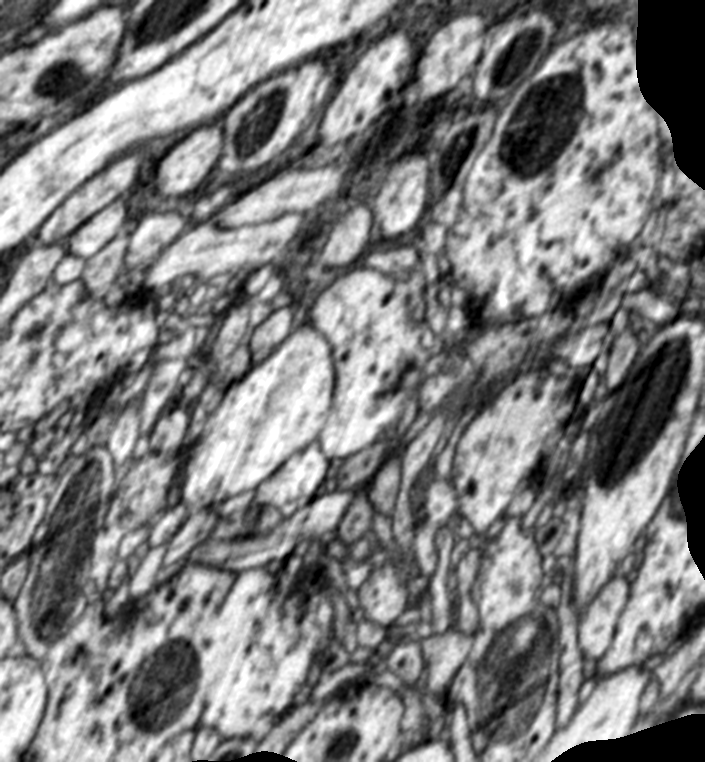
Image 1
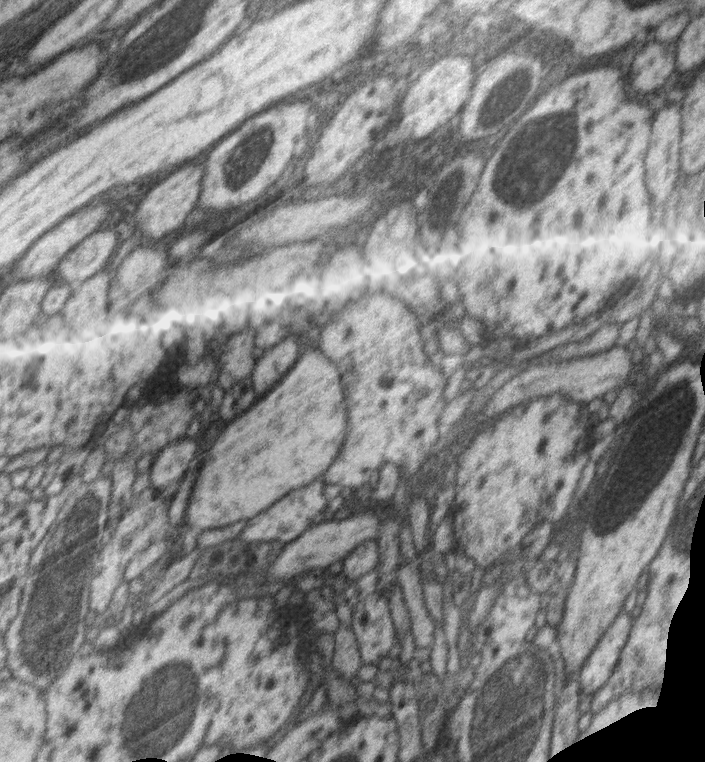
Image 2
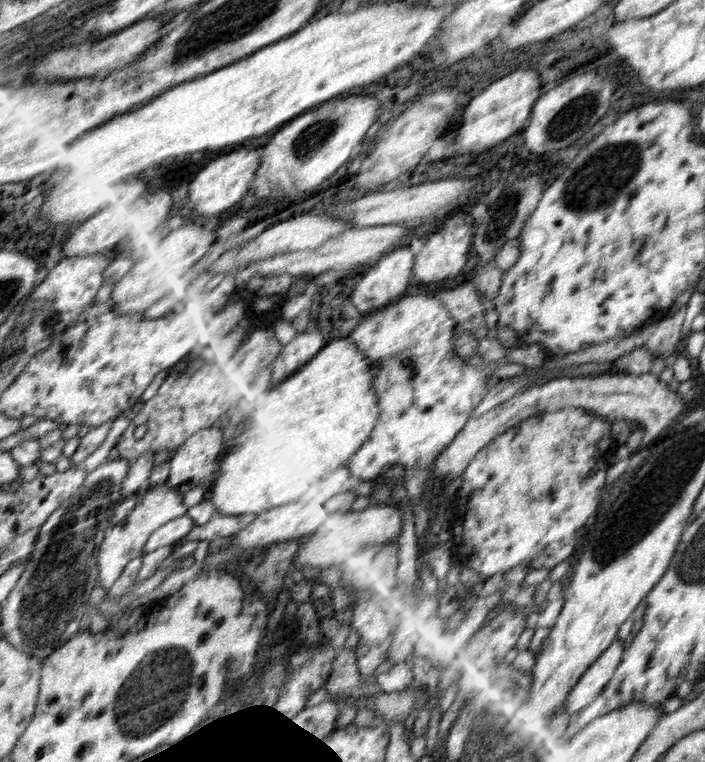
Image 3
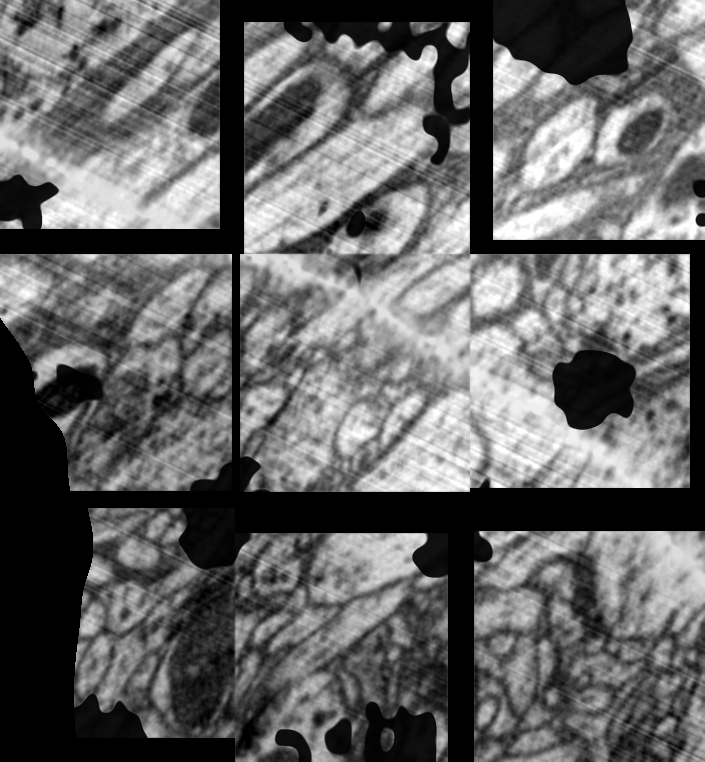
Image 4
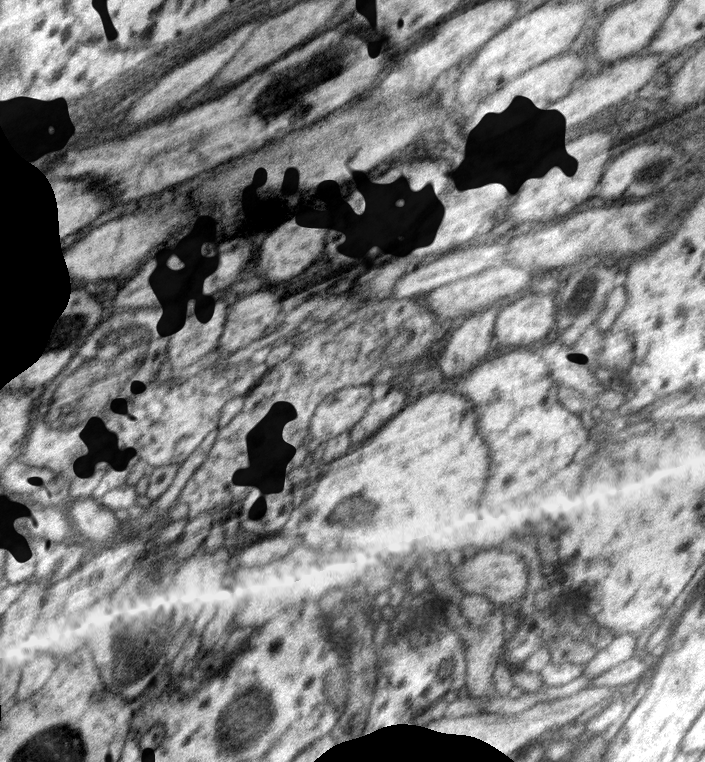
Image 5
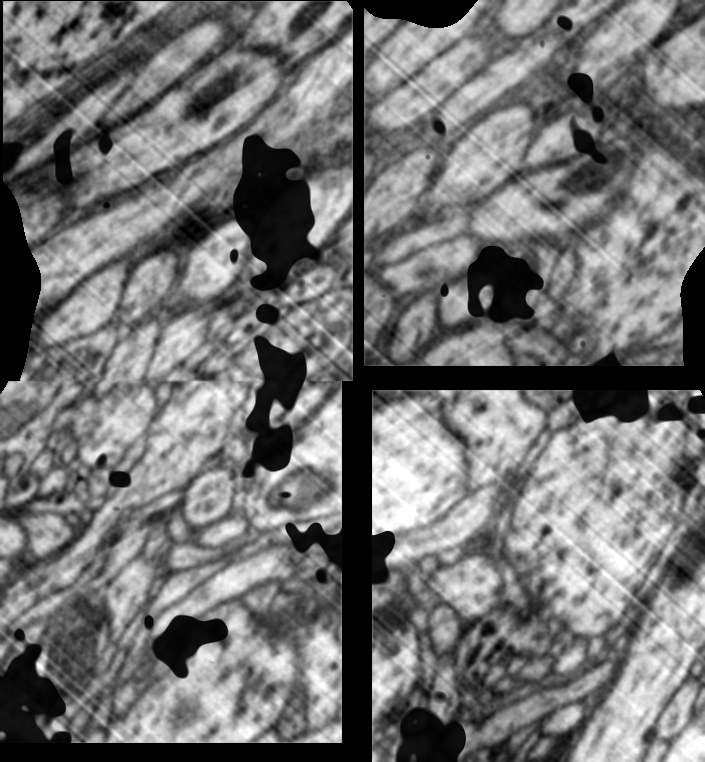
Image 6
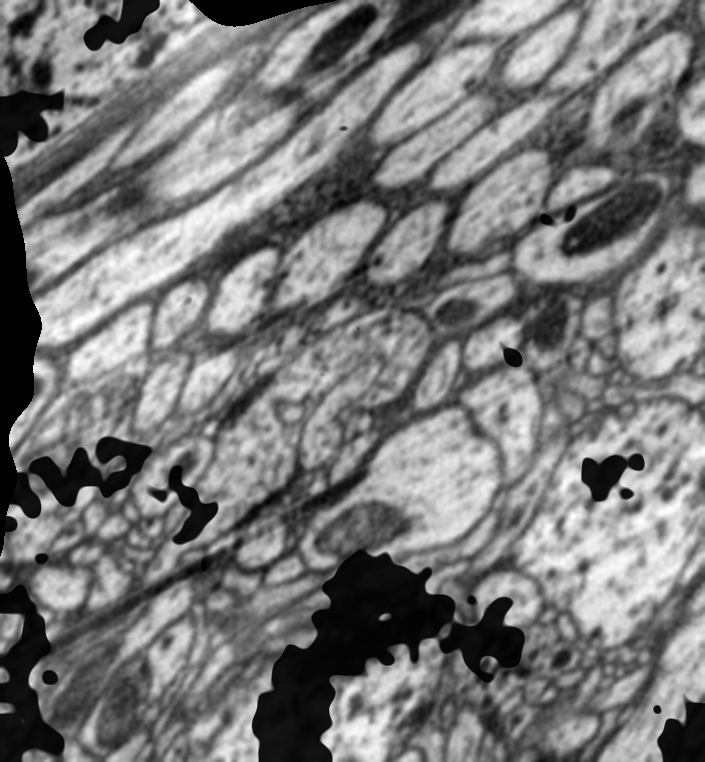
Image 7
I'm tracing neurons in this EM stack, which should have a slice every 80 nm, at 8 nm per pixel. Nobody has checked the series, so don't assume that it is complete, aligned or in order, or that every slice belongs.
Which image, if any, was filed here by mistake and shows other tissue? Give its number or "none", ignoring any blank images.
none

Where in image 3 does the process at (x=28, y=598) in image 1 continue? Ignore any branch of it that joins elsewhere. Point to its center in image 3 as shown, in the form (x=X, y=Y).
(x=43, y=612)

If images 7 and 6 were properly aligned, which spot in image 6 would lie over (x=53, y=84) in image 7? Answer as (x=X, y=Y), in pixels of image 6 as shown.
(x=18, y=59)

